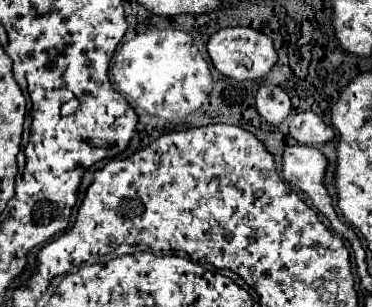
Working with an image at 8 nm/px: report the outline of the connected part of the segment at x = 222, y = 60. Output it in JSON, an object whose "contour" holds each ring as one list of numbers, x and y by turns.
{"contour":[[225,28,215,32,207,42,207,52,211,56,213,66,227,78,237,82,245,80,259,80,265,78,277,62,277,52,269,36,253,28]]}

